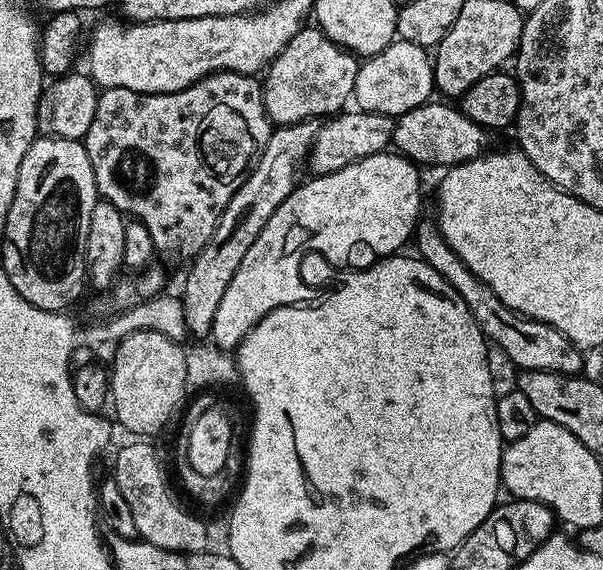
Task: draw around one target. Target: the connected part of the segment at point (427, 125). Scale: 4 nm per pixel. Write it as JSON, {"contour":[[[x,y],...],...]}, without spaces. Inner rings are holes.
{"contour":[[[449,102],[441,103],[445,104],[420,104],[415,106],[415,110],[407,110],[407,114],[396,117],[393,122],[392,147],[418,166],[438,164],[441,170],[484,156],[490,147],[490,133],[471,122],[471,118],[462,114],[460,107],[453,105],[452,108]]]}

